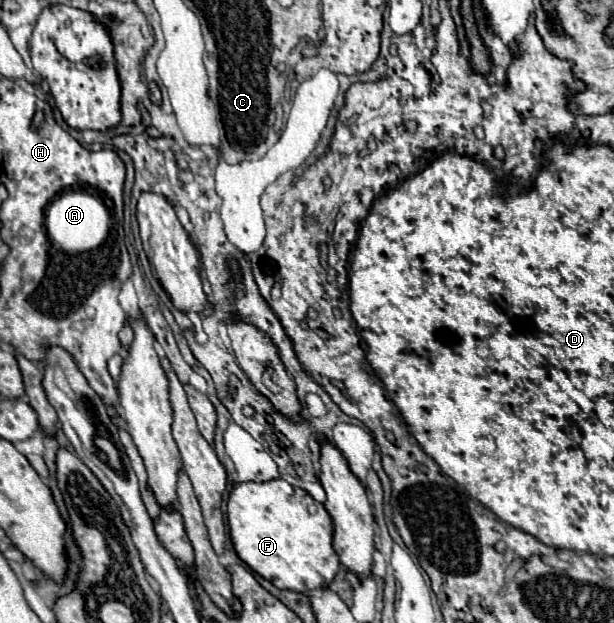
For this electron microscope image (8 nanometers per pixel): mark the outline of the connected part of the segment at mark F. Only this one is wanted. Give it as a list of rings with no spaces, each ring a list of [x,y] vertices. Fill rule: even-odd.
[[[284,478],[244,482],[230,492],[226,508],[236,554],[276,588],[306,592],[326,588],[334,580],[340,558],[332,546],[332,518],[306,490],[292,486]]]

